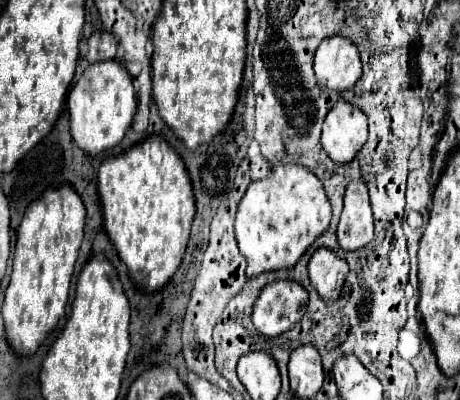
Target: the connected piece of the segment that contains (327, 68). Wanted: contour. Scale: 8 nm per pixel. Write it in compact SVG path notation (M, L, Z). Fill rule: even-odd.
M342 36L324 40L314 56L314 72L320 88L330 88L332 92L352 90L362 78L360 54L354 42Z

